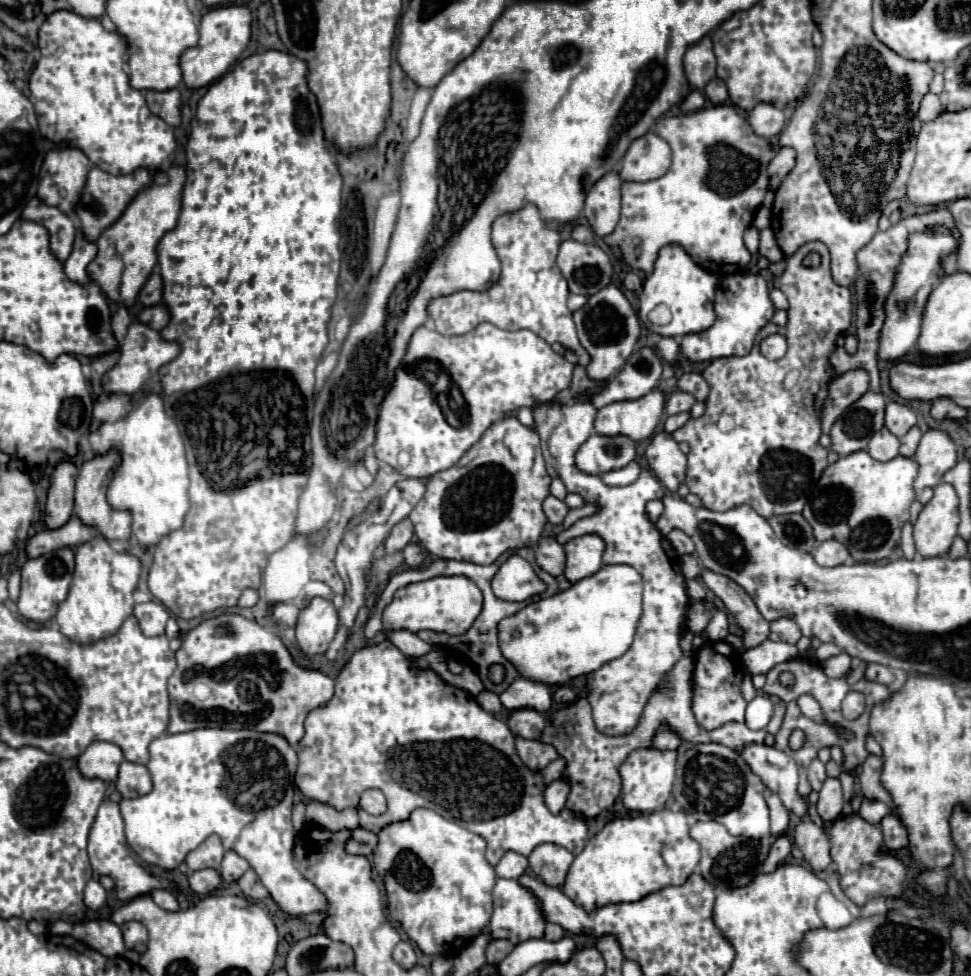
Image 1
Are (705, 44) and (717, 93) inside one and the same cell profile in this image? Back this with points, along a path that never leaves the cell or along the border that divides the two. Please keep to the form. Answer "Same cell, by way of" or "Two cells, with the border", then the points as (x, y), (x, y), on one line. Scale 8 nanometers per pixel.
Two cells, with the border (702, 91), (703, 88), (705, 88), (705, 86), (713, 78), (716, 77)

